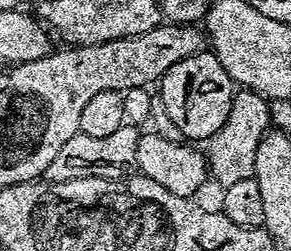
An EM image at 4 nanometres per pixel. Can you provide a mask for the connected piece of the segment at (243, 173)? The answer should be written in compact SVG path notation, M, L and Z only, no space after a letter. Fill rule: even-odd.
M239 89L232 100L232 108L228 108L228 120L220 129L212 135L211 138L205 139L204 153L208 174L211 179L214 178L219 182L219 187L225 188L236 184L239 180L248 180L254 177L254 165L256 164L256 148L260 148L260 140L271 129L270 120L270 102L263 98L256 90Z

